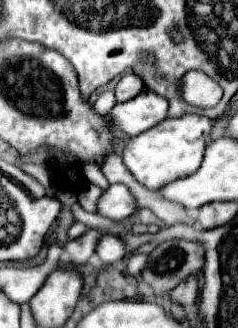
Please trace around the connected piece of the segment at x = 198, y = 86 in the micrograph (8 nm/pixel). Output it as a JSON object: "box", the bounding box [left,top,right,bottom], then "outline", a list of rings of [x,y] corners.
{"box":[178,71,222,107],"outline":[[[188,71],[178,83],[178,87],[182,89],[180,91],[182,99],[188,101],[190,105],[214,107],[222,97],[222,87],[216,81],[212,81],[208,75],[204,75],[202,71]]]}

